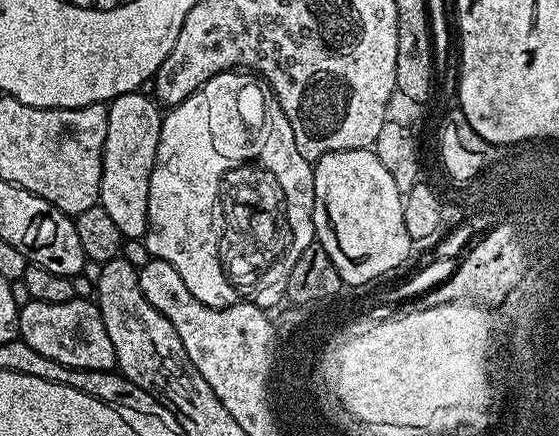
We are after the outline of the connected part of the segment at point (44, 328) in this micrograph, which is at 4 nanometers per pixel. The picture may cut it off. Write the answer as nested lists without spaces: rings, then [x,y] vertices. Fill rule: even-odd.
[[[77,296],[66,304],[27,302],[20,307],[19,341],[30,344],[34,352],[42,352],[42,356],[58,360],[58,364],[63,366],[111,371],[116,366],[114,344],[110,344],[106,324],[102,324],[100,307],[95,301],[83,302],[82,298]]]

